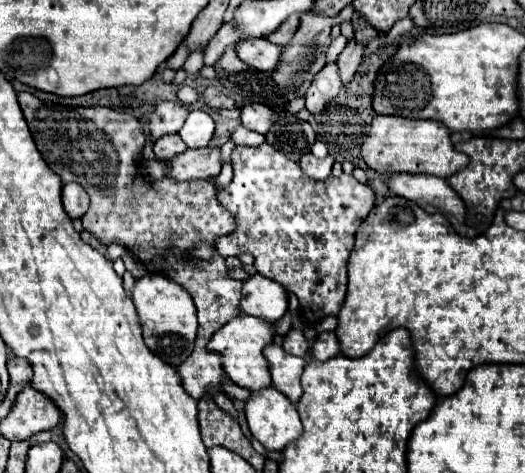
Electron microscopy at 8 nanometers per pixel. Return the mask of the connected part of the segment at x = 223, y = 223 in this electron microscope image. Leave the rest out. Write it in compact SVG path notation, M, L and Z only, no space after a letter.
M20 92L18 102L22 106L24 118L30 126L34 142L36 142L42 158L46 160L46 164L62 178L62 182L78 182L88 192L92 204L90 204L90 210L86 212L86 216L82 218L84 230L94 234L102 244L110 244L110 242L122 244L148 270L160 270L162 272L162 268L166 268L164 274L168 278L176 280L180 286L190 290L190 296L192 296L192 300L196 304L196 310L198 310L200 328L198 328L198 336L196 336L194 354L190 354L188 360L178 368L178 374L182 378L182 384L184 384L186 392L196 400L200 396L208 396L208 386L220 388L220 380L226 378L226 374L222 370L220 356L208 352L206 344L208 344L208 340L212 338L212 334L216 330L220 330L226 322L230 322L232 318L236 318L240 314L238 304L240 304L242 282L232 280L228 276L228 268L224 264L224 258L218 252L214 252L214 258L210 262L198 260L192 254L194 246L198 242L214 244L214 238L226 236L228 232L236 230L236 220L218 202L214 184L210 180L172 182L168 178L152 180L152 178L142 176L140 166L134 164L134 154L136 154L136 150L140 150L144 146L146 136L144 136L144 130L142 130L140 122L132 114L102 108L102 106L96 106L96 108L64 108L64 106L58 106L58 104L44 104L28 92Z

